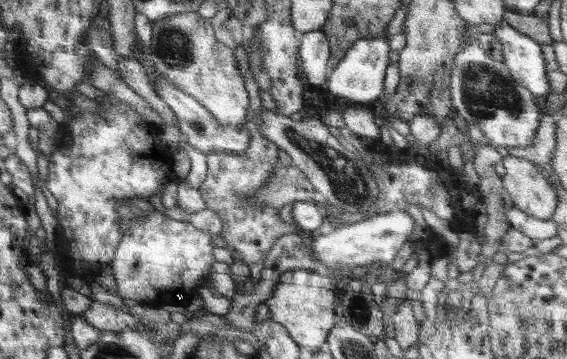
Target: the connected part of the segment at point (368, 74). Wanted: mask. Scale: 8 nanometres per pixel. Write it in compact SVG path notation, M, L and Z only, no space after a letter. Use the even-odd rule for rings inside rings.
M385 37L361 39L352 45L340 64L328 75L325 87L334 95L352 100L359 105L377 101L384 95L385 68L389 66L389 44Z

